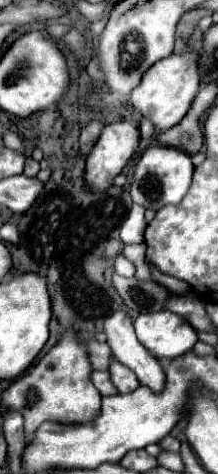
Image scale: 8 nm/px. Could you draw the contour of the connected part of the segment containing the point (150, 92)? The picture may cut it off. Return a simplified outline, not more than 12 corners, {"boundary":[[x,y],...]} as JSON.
{"boundary":[[185,51],[151,65],[129,101],[161,133],[185,117],[197,91]]}

